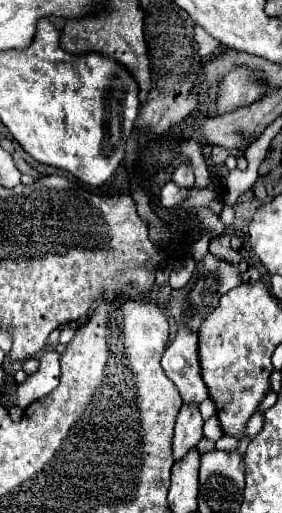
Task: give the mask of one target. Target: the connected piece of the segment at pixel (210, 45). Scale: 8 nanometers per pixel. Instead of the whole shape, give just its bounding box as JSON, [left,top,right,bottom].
[194,25,218,59]

